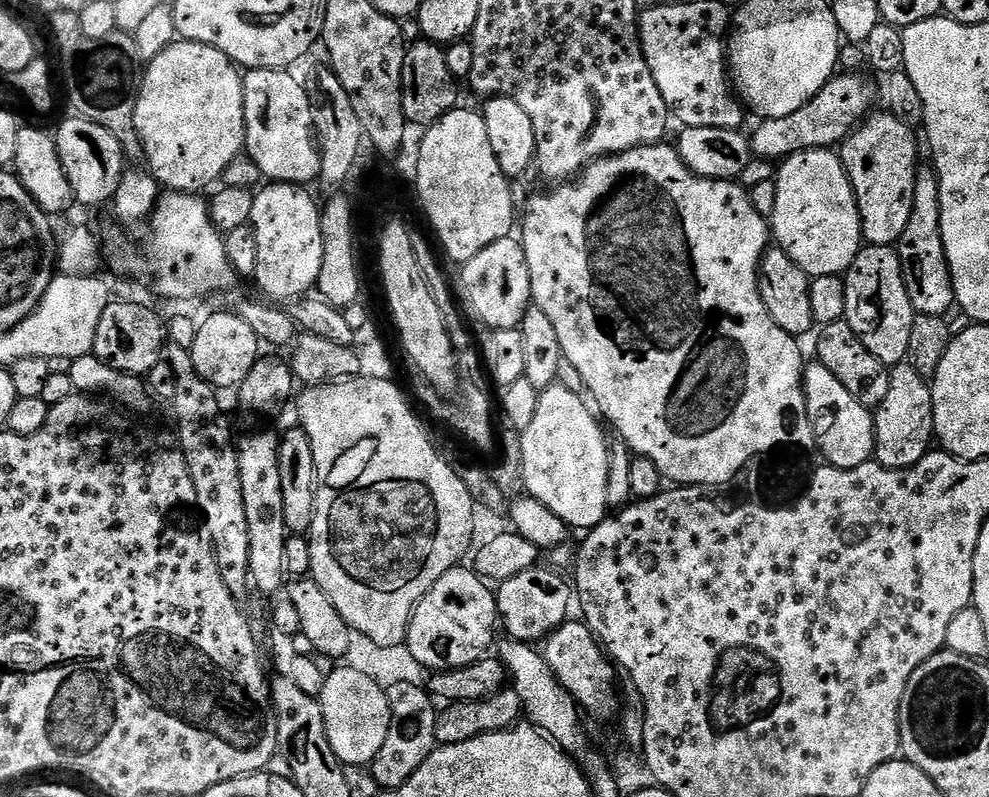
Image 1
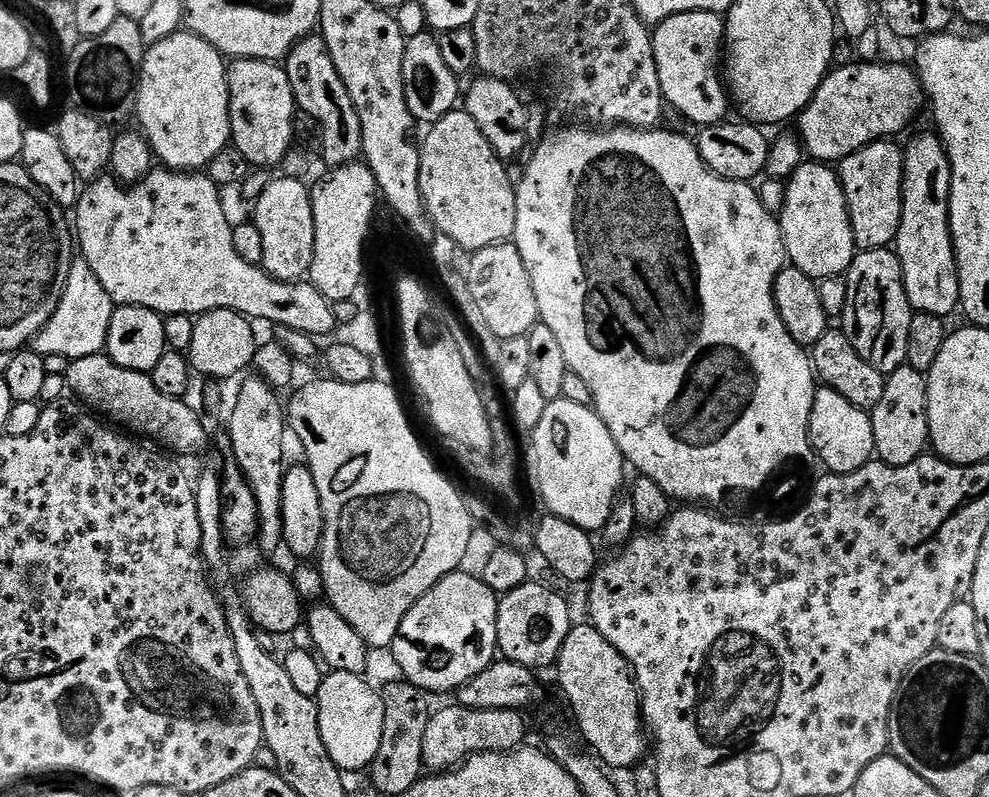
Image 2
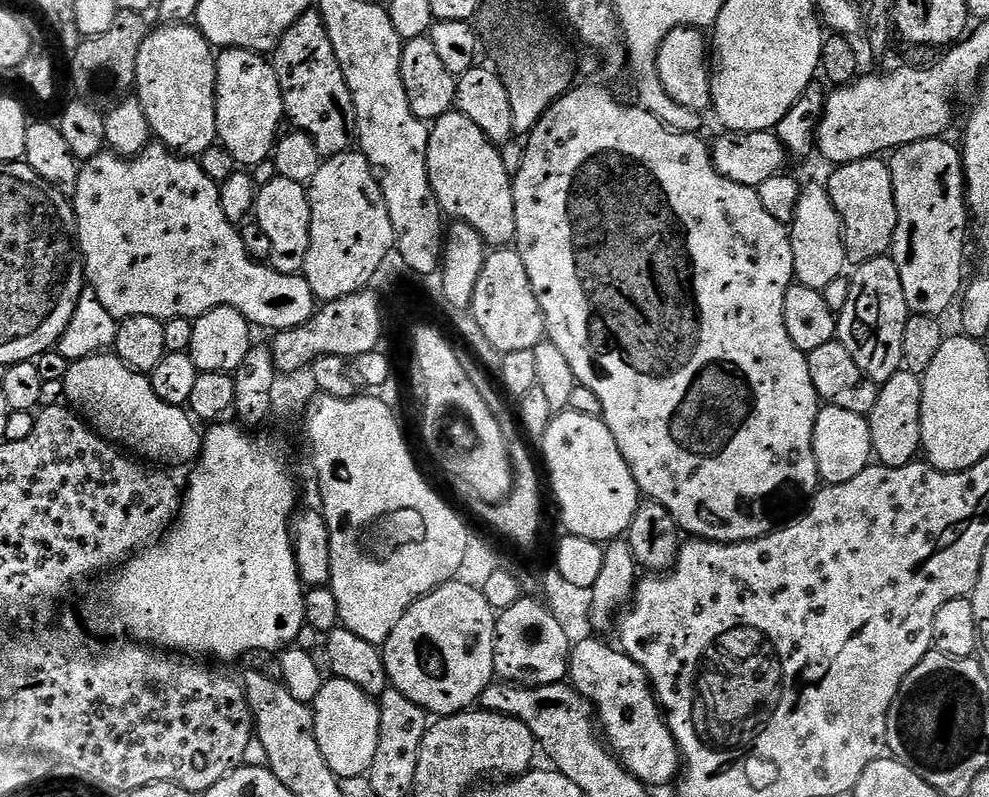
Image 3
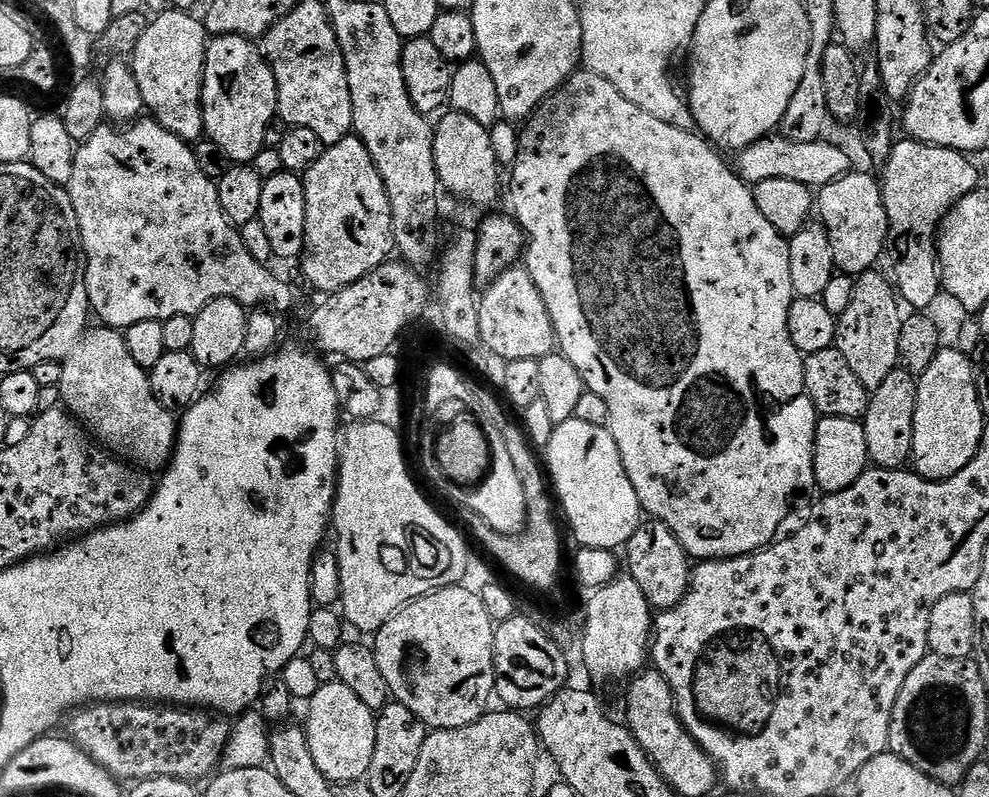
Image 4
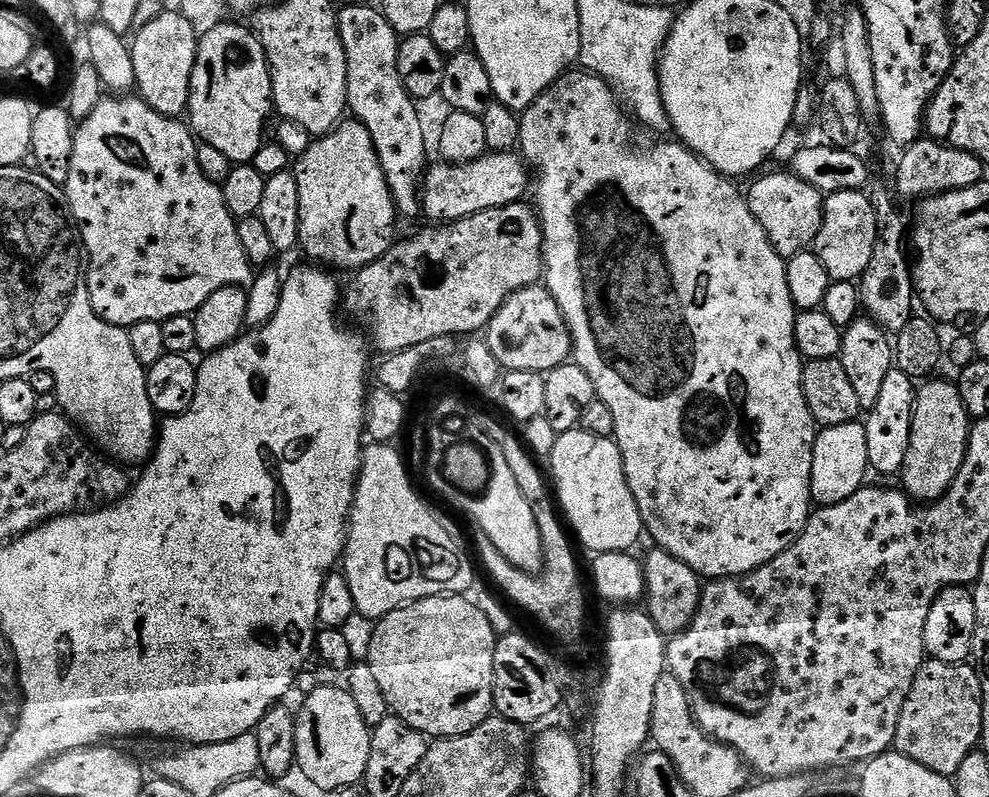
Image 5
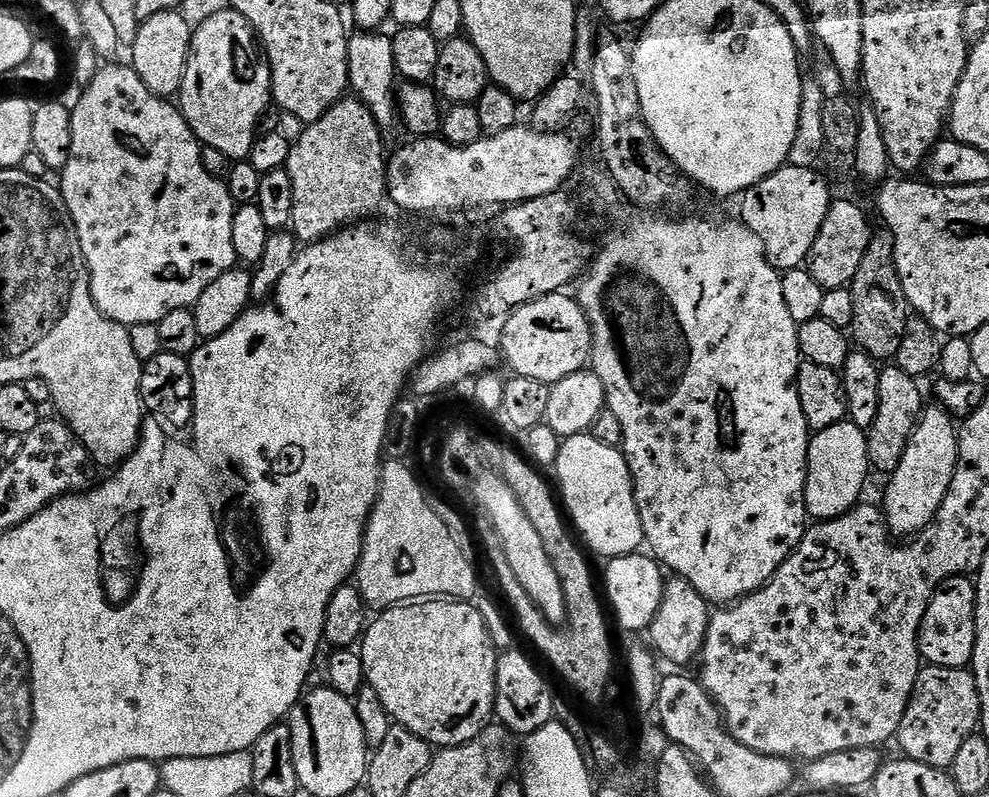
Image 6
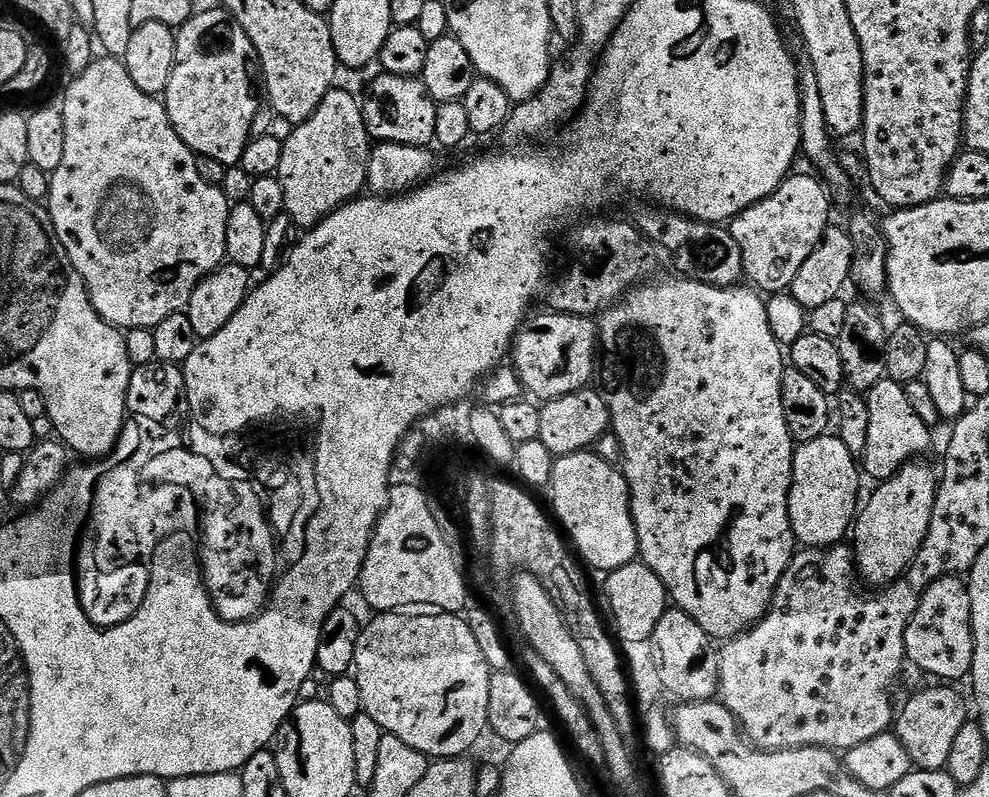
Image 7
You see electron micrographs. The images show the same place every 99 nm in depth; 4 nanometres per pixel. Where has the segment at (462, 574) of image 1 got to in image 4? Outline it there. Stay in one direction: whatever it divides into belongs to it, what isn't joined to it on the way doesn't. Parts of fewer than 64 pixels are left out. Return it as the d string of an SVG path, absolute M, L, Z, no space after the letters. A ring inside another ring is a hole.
M453 586L450 588L439 588L436 592L429 594L429 596L413 600L398 614L394 614L394 618L390 618L390 622L386 622L381 626L380 631L375 633L374 640L376 640L376 644L374 643L374 651L378 668L382 672L382 677L386 680L386 686L391 699L395 703L406 706L406 710L410 710L410 714L414 714L422 723L427 724L429 729L461 728L462 726L470 726L470 722L478 722L478 718L489 711L490 704L488 704L488 699L493 699L496 691L496 667L492 661L494 658L495 637L494 622L486 610L482 598L479 595L470 593L463 586Z

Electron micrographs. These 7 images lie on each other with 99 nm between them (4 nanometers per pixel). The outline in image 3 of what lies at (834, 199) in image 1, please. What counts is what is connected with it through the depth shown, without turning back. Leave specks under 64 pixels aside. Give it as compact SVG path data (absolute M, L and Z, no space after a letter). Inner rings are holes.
M805 183L800 190L796 213L790 225L792 249L794 250L795 279L802 286L824 289L830 282L845 275L846 253L844 250L844 227L842 218L830 202L830 194L823 183Z

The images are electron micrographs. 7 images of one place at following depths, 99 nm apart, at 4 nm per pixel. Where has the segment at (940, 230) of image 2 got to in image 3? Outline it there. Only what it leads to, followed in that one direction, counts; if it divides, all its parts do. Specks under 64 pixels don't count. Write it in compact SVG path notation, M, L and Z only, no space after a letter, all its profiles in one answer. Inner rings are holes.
M948 138L910 142L895 149L891 156L887 165L894 182L898 226L894 230L890 255L902 277L902 291L906 293L909 313L940 318L955 300L957 303L966 284L964 243L970 240L970 213L964 183L964 158L961 149L957 145L955 148Z

